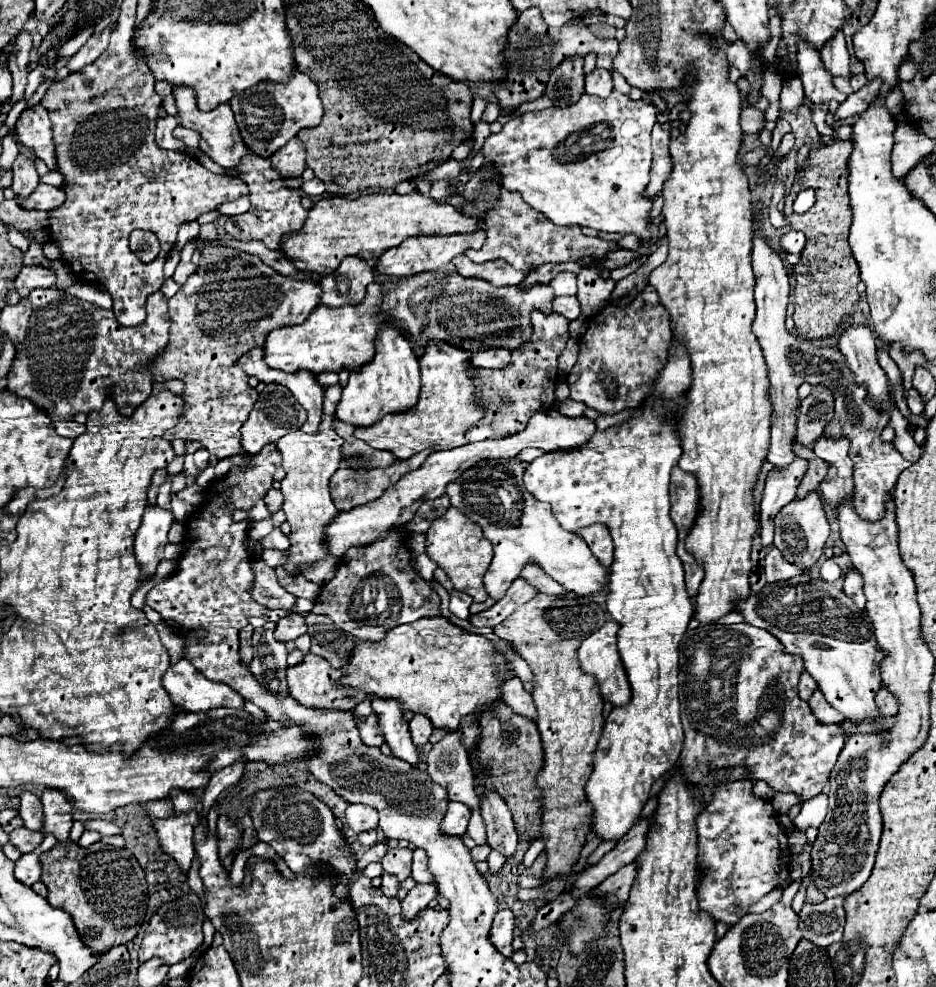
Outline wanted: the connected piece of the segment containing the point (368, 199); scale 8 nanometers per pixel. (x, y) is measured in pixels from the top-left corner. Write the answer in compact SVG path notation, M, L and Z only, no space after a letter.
M379 192L359 196L355 200L333 196L319 200L311 210L305 226L297 234L283 240L283 252L301 272L329 274L343 258L359 256L367 262L377 260L387 248L399 246L405 238L413 236L449 236L471 234L479 228L475 218L461 214L447 202L437 202L419 192L399 196L395 192Z

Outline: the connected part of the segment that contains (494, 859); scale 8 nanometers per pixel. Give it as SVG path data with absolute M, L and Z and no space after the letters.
M491 852L487 858L487 864L489 864L489 874L499 874L505 864L505 858L499 852Z

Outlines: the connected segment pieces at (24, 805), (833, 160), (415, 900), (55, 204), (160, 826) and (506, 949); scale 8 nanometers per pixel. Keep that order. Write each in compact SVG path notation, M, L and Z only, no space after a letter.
M21 792L21 806L19 806L19 816L25 822L25 828L35 830L35 832L43 832L41 824L43 824L43 806L41 800L31 794L31 792Z
M837 140L829 146L813 150L805 160L805 174L799 180L803 188L815 190L815 204L805 214L793 212L795 196L785 198L785 210L789 226L801 230L807 236L807 246L801 252L801 262L793 268L797 276L795 290L795 328L799 336L805 338L829 338L835 330L849 320L859 302L859 266L849 248L849 226L851 226L851 208L847 194L847 158L851 152L851 142Z
M417 884L409 890L405 900L401 900L401 916L403 920L413 920L421 910L429 906L429 902L437 896L437 888L433 884Z
M39 184L37 190L23 200L25 210L55 210L65 202L65 190L57 186Z
M187 812L187 814L173 814L169 818L163 820L151 820L155 832L157 832L157 840L161 850L171 856L181 872L189 872L191 862L195 858L195 850L193 850L193 830L199 824L201 814L195 812Z
M501 910L497 912L491 932L489 932L489 940L491 944L507 958L511 958L513 948L511 948L511 940L513 940L513 930L515 930L515 916L511 910Z

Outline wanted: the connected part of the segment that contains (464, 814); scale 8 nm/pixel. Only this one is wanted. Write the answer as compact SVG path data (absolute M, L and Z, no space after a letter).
M449 802L447 814L441 822L441 834L445 836L463 836L471 818L471 810L465 804Z

